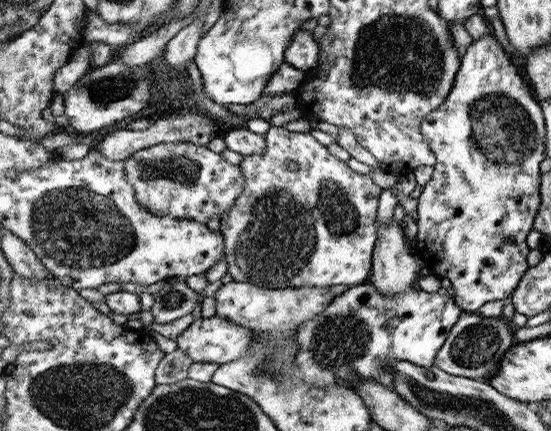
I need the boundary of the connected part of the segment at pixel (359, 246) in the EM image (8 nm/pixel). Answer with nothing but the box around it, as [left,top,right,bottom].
[219,127,380,289]

